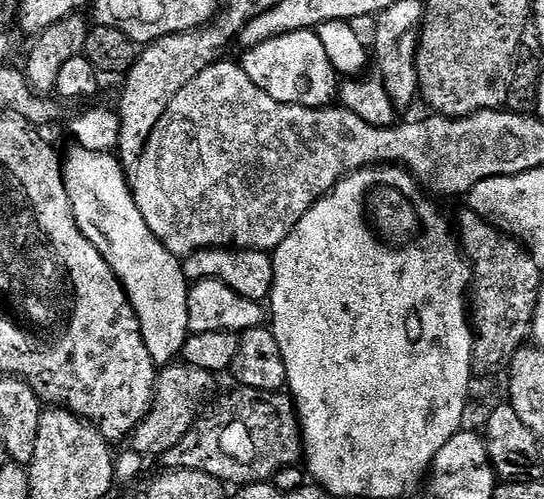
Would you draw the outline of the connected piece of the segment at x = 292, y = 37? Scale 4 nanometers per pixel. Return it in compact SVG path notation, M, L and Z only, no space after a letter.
M307 29L279 34L254 48L244 49L245 57L239 60L242 70L275 102L298 104L304 108L328 108L338 99L339 77L319 42L316 31Z

